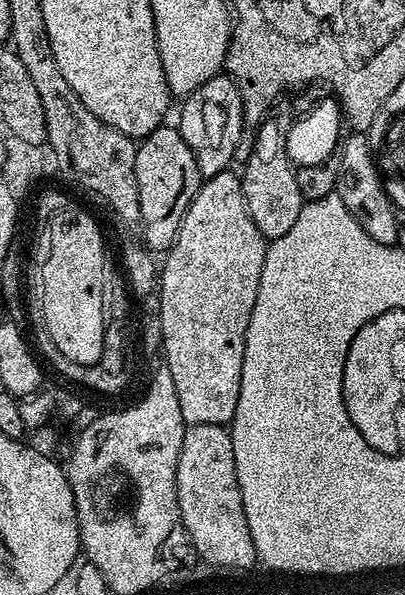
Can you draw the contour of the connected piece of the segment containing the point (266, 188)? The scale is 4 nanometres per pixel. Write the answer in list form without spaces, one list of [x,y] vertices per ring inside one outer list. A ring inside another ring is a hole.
[[[276,116],[263,120],[254,132],[252,154],[240,172],[248,214],[267,241],[280,238],[280,234],[288,234],[296,218],[300,218],[300,210],[304,203],[298,185],[298,173],[288,152],[288,120]]]

